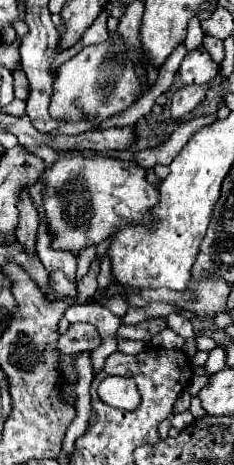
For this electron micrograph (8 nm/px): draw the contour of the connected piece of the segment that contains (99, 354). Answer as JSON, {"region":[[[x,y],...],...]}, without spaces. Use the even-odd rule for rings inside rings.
{"region":[[[77,304],[77,306],[67,306],[65,318],[77,316],[77,320],[89,322],[97,328],[101,345],[91,352],[91,361],[95,372],[103,370],[107,356],[111,356],[117,350],[117,328],[123,324],[123,320],[115,314],[111,314],[103,304]]]}

